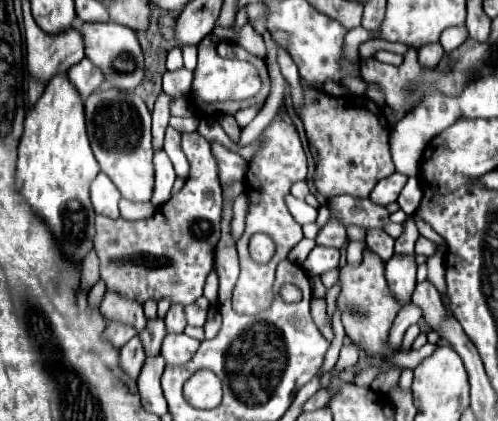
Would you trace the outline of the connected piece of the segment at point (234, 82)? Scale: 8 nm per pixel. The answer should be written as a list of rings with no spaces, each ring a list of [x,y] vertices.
[[[207,35],[199,43],[199,63],[195,69],[195,79],[193,79],[193,89],[197,93],[197,99],[201,99],[205,105],[215,103],[215,101],[241,101],[241,99],[251,99],[255,97],[255,85],[261,85],[261,77],[249,61],[239,61],[239,59],[223,59],[217,55],[215,45],[217,45],[215,35]]]

